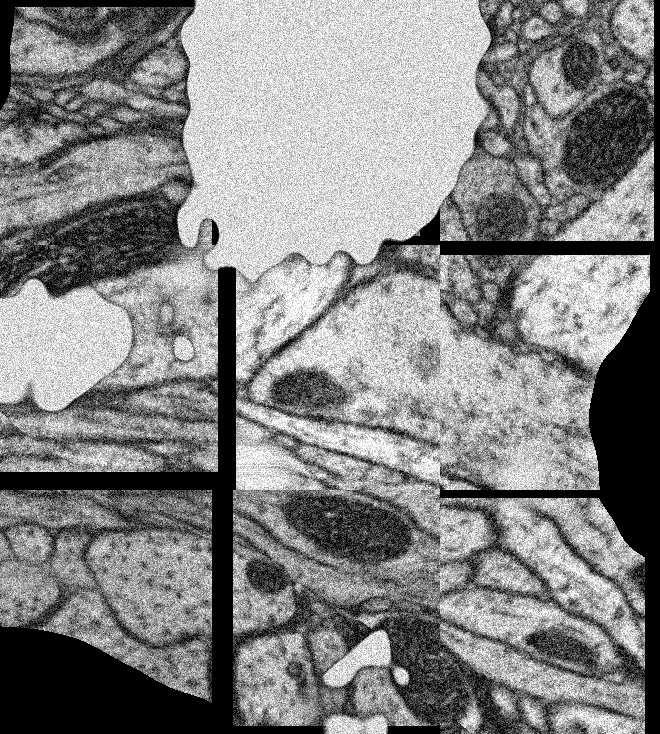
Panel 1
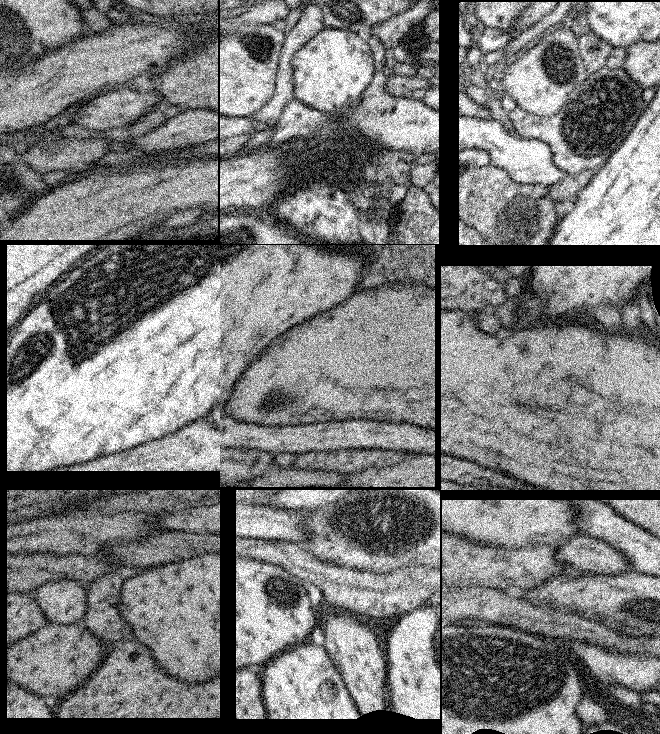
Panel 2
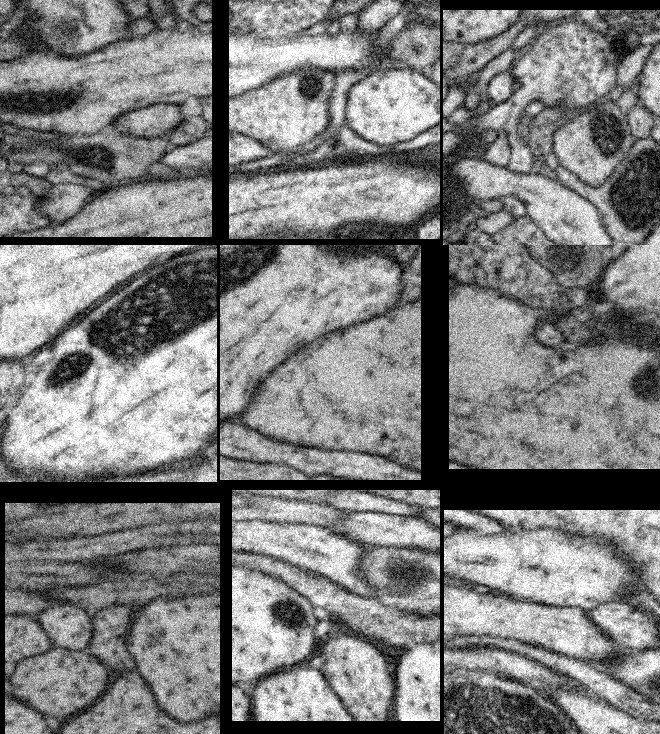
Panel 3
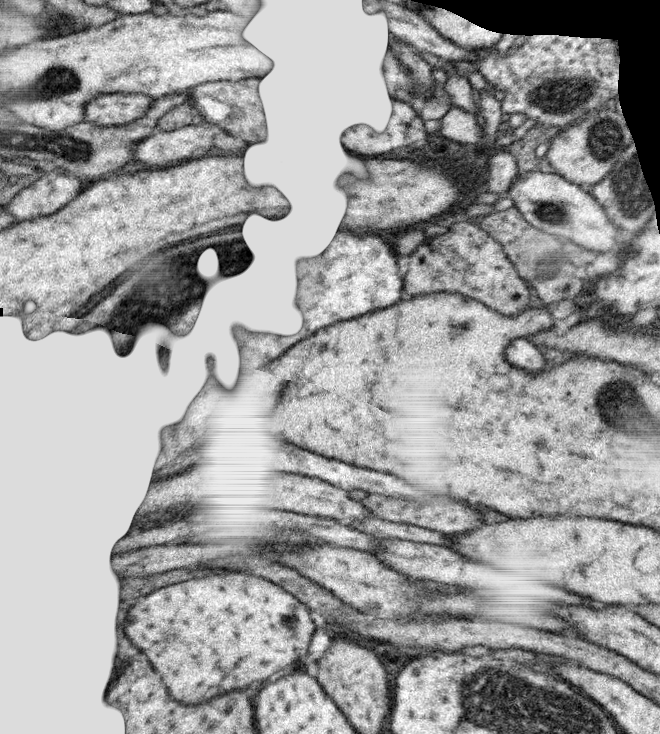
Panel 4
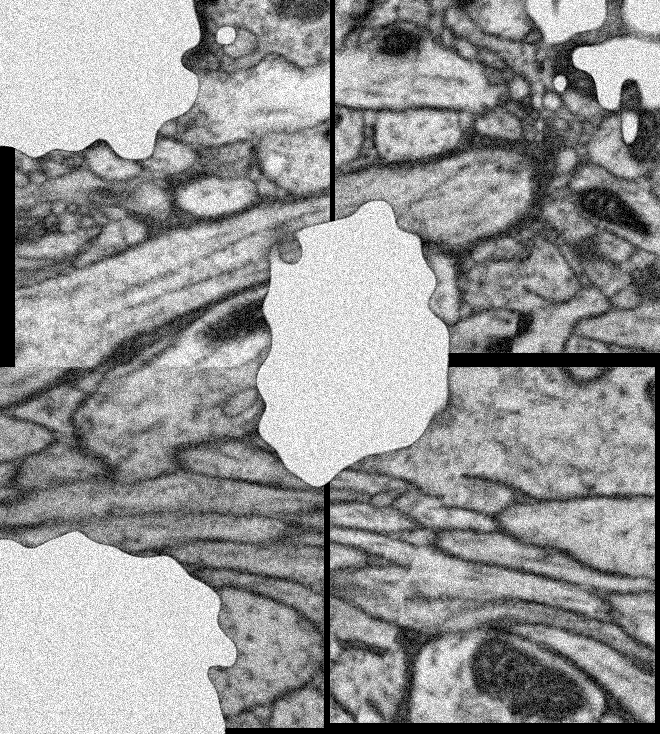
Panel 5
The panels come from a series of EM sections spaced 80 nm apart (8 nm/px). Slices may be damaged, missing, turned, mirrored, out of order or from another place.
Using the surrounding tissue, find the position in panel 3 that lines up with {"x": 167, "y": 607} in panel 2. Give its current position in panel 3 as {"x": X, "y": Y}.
{"x": 173, "y": 649}

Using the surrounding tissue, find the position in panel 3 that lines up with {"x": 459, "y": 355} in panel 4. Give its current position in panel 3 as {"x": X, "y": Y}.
{"x": 495, "y": 338}

